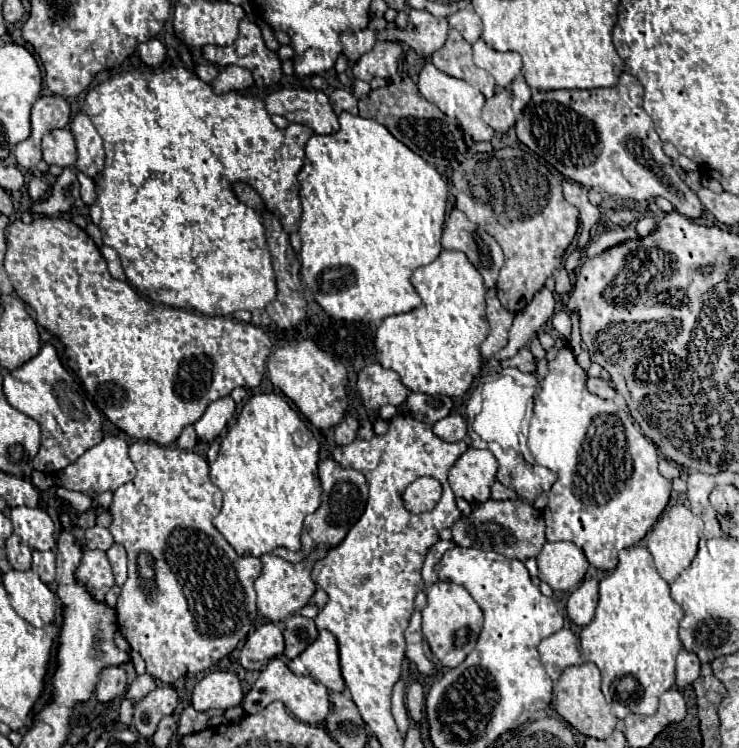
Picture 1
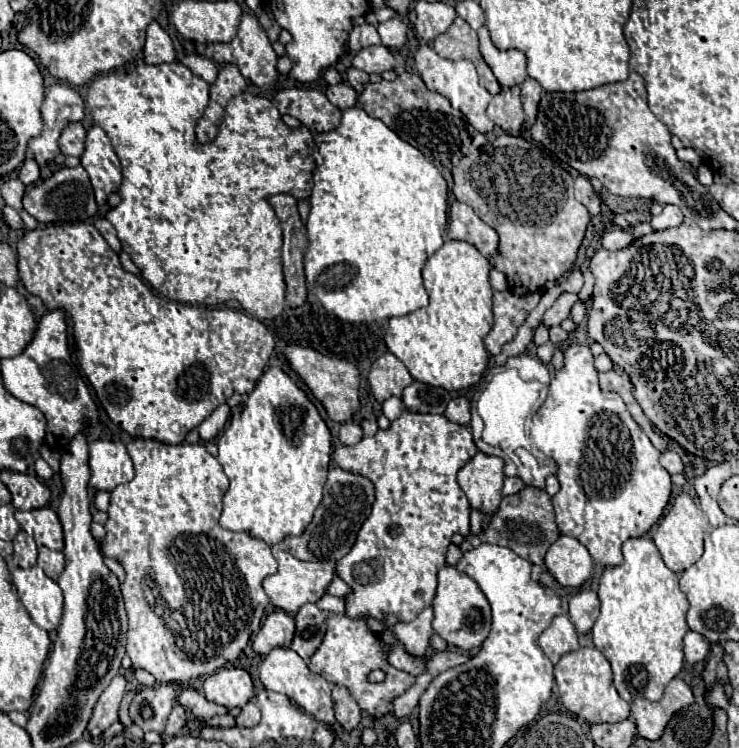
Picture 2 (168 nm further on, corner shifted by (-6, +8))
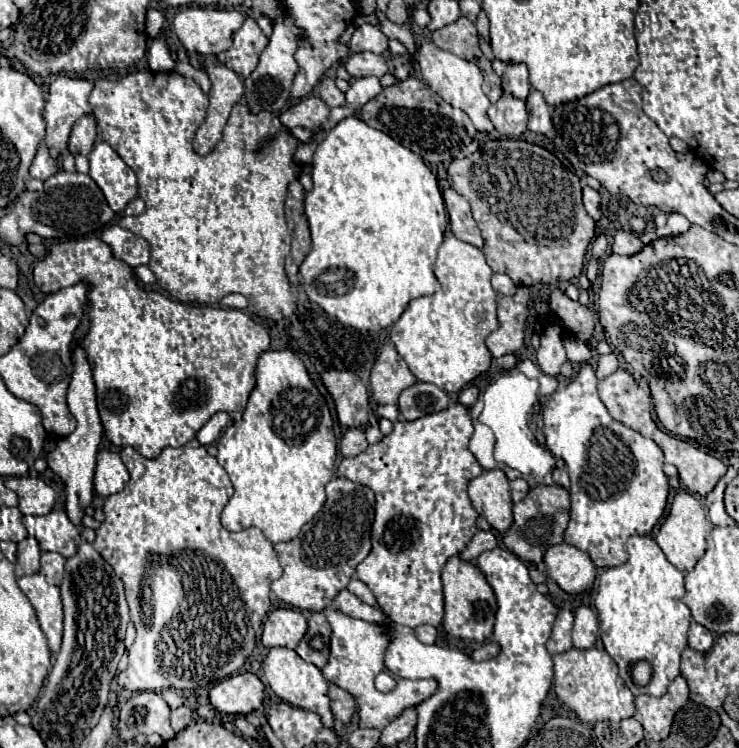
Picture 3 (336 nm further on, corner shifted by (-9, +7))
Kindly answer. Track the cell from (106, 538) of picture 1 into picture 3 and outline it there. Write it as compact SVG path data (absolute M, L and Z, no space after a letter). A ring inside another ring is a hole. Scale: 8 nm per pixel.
M52 511L44 517L36 517L36 539L42 551L54 551L62 557L74 557L81 544L92 543L96 532L91 528L79 529L68 519L64 511Z

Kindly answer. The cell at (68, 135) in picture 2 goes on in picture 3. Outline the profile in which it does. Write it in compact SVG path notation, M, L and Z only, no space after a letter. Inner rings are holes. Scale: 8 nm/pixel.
M92 113L88 115L82 115L74 127L72 127L72 135L70 135L70 141L68 141L68 151L72 155L84 155L88 157L92 147L94 147L94 141L96 141L96 117Z

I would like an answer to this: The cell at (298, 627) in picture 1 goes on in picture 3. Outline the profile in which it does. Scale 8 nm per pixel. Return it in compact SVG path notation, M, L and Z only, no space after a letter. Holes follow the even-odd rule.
M322 613L310 615L308 631L306 631L304 639L300 641L300 645L296 647L296 653L304 661L308 661L320 669L328 663L328 657L330 657L330 625Z

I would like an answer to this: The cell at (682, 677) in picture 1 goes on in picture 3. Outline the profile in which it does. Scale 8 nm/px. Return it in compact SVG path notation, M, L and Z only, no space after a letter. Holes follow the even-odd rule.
M692 621L692 625L690 625L690 635L688 635L688 645L690 645L692 649L696 649L696 651L706 653L706 651L710 651L710 647L714 645L714 637L712 637L712 633L710 633L704 625Z

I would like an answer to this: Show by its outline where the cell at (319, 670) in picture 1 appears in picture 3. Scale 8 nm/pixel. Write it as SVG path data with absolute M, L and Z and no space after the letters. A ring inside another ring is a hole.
M326 607L322 611L332 627L332 639L330 639L330 659L328 665L322 669L322 675L348 691L358 705L358 725L362 729L374 727L374 729L384 729L388 723L392 723L404 709L408 707L418 707L422 701L432 697L438 691L438 683L434 679L396 679L396 689L390 693L380 693L374 687L374 677L384 671L384 653L386 647L390 645L390 631L388 625L376 625L376 623L366 623L362 619L354 619L350 615L344 615L336 607Z

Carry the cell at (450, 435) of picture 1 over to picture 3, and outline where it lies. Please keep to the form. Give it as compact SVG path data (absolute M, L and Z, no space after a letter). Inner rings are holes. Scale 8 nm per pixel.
M474 385L466 387L466 389L460 393L460 403L462 403L464 407L472 407L472 405L476 403L476 399L478 399L478 387L474 387Z

